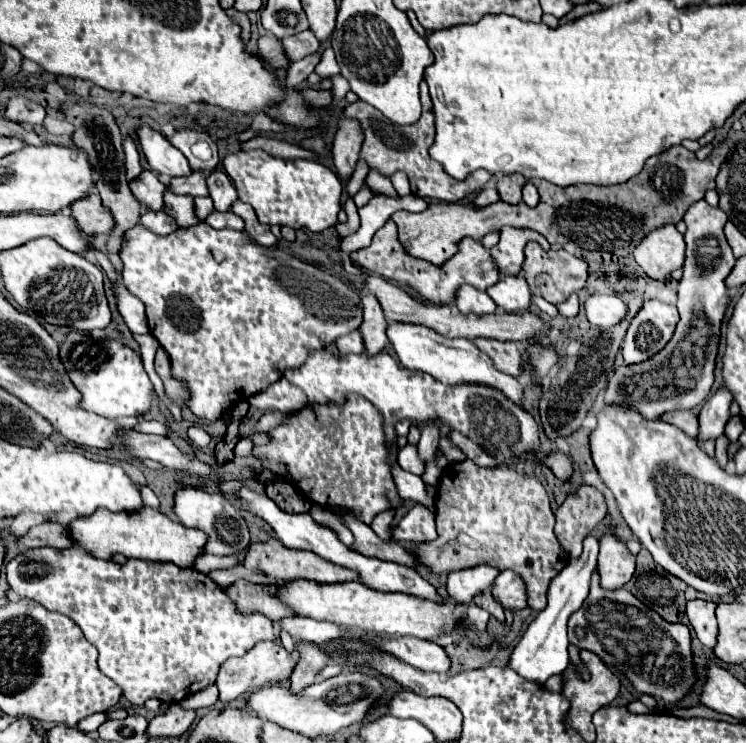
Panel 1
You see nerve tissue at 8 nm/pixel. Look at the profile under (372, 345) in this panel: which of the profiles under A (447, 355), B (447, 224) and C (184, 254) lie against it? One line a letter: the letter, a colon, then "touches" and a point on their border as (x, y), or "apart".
A: touches (387, 334)
B: apart
C: touches (362, 310)

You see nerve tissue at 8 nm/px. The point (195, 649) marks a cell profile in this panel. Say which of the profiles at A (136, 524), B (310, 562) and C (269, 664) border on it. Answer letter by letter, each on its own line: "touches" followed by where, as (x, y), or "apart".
A: touches (161, 562)
B: touches (216, 582)
C: touches (241, 656)

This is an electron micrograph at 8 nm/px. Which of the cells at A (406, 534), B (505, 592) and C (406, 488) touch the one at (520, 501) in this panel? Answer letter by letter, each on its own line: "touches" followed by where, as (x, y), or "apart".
A: touches (436, 532)
B: touches (524, 582)
C: touches (434, 505)

